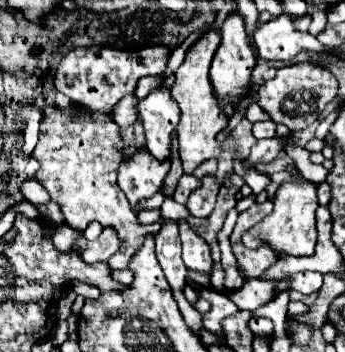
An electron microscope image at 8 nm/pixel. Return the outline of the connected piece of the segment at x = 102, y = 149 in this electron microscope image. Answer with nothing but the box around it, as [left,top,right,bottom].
[33,108,159,270]

